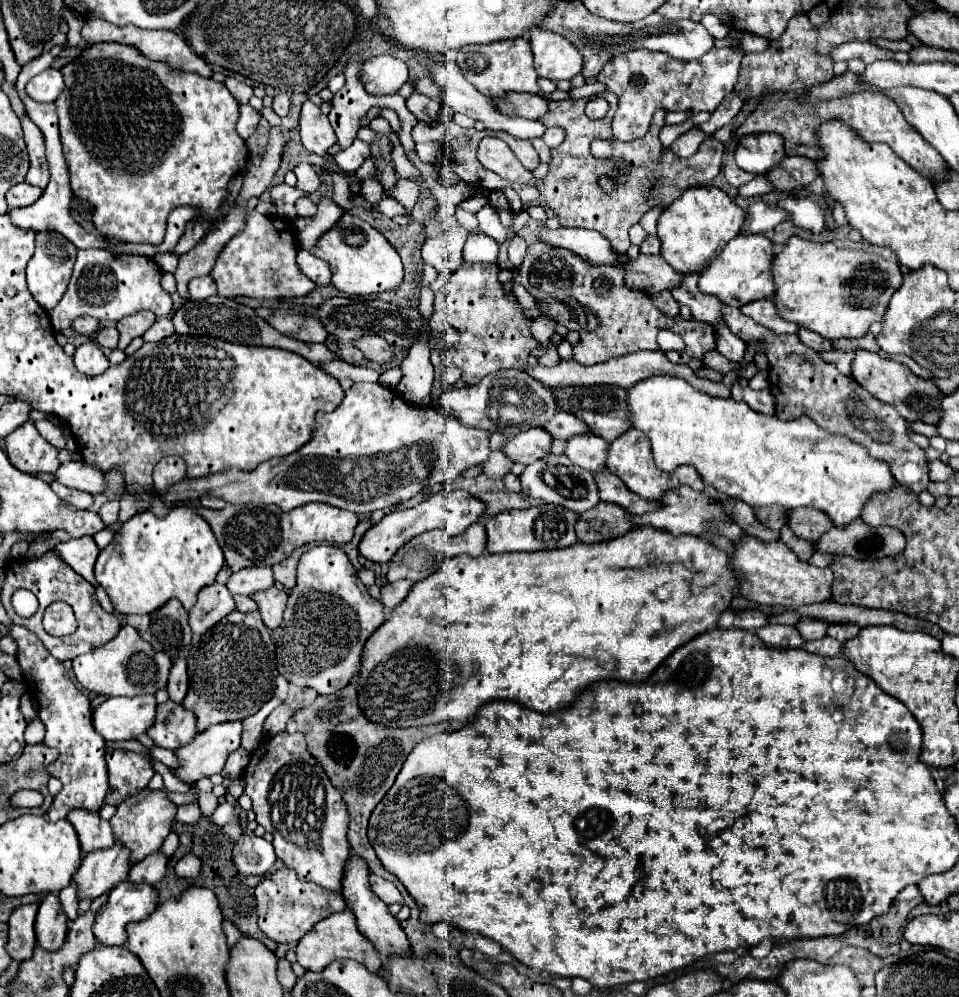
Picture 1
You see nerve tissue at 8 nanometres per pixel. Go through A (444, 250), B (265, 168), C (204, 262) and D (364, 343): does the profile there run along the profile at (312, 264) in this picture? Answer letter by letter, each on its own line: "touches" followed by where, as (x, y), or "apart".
A: apart
B: apart
C: apart
D: apart

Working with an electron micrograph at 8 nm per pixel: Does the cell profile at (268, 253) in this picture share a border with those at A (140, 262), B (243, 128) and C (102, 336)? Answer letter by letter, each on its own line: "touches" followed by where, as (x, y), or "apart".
A: apart
B: apart
C: apart

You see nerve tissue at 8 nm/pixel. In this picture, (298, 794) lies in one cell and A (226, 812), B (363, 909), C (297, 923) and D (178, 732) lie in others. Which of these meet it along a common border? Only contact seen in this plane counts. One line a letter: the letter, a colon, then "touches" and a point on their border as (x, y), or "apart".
A: apart
B: touches (343, 874)
C: touches (322, 886)
D: apart

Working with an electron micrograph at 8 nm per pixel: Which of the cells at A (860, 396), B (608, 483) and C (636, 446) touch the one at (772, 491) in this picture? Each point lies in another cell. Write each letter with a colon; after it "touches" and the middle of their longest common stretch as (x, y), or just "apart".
A: touches (847, 438)
B: apart
C: touches (660, 468)

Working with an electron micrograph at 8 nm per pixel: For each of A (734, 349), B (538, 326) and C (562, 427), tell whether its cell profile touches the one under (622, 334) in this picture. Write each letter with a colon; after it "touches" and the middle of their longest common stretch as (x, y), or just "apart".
A: touches (714, 337)
B: touches (550, 317)
C: apart

